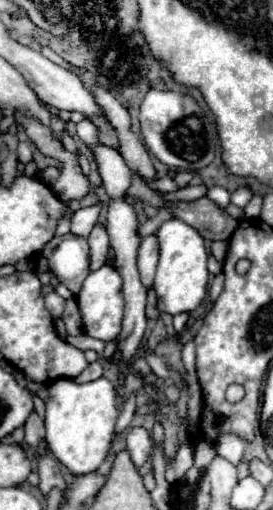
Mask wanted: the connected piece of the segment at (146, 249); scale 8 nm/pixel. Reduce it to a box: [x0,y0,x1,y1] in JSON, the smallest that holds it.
[138,234,158,288]

